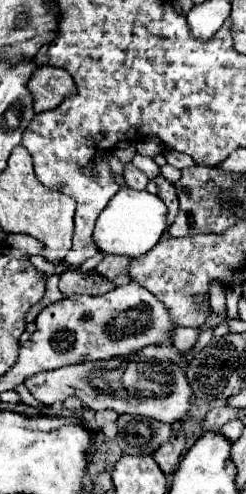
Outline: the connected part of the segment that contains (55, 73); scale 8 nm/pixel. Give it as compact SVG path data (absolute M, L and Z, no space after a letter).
M43 65L33 73L29 89L33 95L35 113L55 109L69 95L75 95L73 77L65 69L57 69L51 65Z

